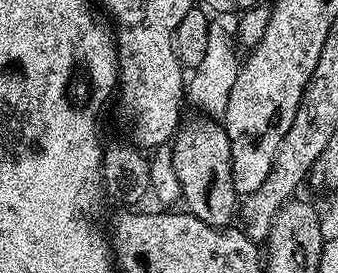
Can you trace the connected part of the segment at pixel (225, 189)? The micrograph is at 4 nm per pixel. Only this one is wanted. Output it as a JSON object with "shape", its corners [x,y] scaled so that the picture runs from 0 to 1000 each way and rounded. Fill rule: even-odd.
{"shape":[[[589,443],[553,458],[550,447],[518,491],[500,571],[524,641],[538,747],[553,747],[544,751],[550,777],[618,832],[669,839],[701,795],[701,711],[683,641],[683,516],[657,454],[612,454],[624,458],[598,458]]]}

